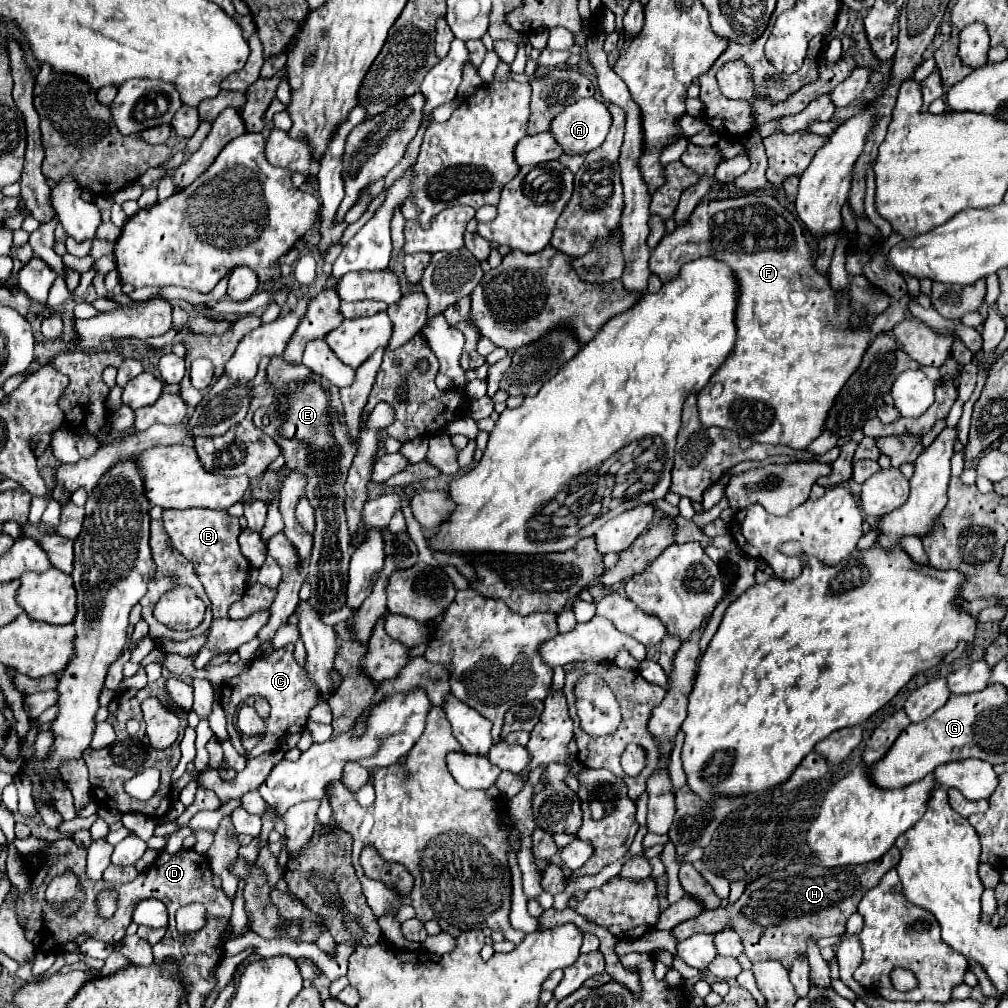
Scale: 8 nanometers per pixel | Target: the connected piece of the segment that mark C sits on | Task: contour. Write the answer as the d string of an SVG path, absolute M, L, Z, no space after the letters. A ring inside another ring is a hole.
M288 643L286 647L272 651L268 657L256 657L242 675L232 677L228 683L224 683L222 695L224 695L222 697L222 707L224 707L226 715L230 741L237 752L245 757L248 757L250 753L252 753L252 757L256 757L256 755L262 755L266 751L276 751L286 735L298 733L298 731L304 729L310 709L320 701L318 689L314 689L314 685L310 685L310 677L306 677L306 671L294 659L294 643ZM254 695L264 697L270 703L272 713L270 713L270 719L266 723L266 737L249 753L242 745L241 735L236 729L233 719L236 707L244 699L254 697Z

